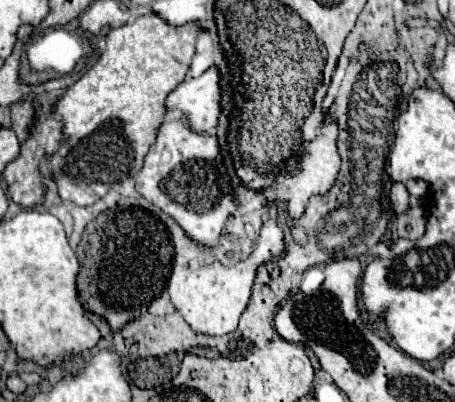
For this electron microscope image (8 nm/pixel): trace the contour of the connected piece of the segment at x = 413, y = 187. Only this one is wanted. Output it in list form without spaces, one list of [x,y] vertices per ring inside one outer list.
[[[408,180],[406,186],[410,196],[416,196],[416,198],[422,198],[428,192],[428,184],[424,180]]]

